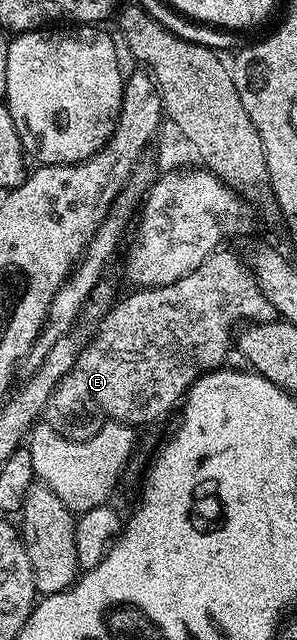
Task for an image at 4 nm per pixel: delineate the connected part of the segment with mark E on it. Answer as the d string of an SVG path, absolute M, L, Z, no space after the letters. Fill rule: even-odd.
M227 248L210 255L202 264L198 264L198 268L194 268L189 274L182 276L182 280L174 280L174 284L153 286L151 288L136 288L131 292L133 294L128 294L125 298L123 295L123 297L113 305L112 309L100 319L98 325L95 327L94 333L91 335L88 345L85 346L84 351L78 356L74 368L70 368L70 372L66 372L66 376L62 376L58 388L48 400L48 409L46 411L47 425L55 428L62 436L77 440L89 438L99 432L101 426L107 421L123 422L124 425L133 428L141 428L140 426L146 425L147 422L158 421L163 414L168 414L172 409L174 409L173 411L177 409L182 396L188 393L188 389L196 383L200 375L209 374L212 370L219 370L227 363L224 361L228 358L228 349L231 351L234 346L234 334L231 334L232 329L235 331L243 322L248 324L270 322L277 317L274 304L270 304L270 300L266 300L262 288L256 283L256 277L252 275L251 265L249 265L245 259L243 262L238 255L231 254Z

